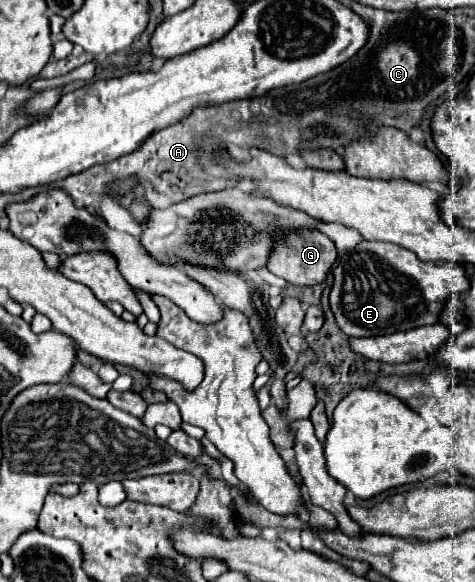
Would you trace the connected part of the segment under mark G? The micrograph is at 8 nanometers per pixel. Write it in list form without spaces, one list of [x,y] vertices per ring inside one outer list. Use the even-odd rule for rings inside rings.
[[[301,231],[291,233],[291,235],[287,235],[287,239],[279,239],[275,249],[277,251],[273,251],[267,269],[293,285],[309,285],[309,287],[319,285],[327,277],[329,269],[333,267],[333,263],[337,259],[335,243],[321,231],[303,231],[303,235],[301,235]]]

